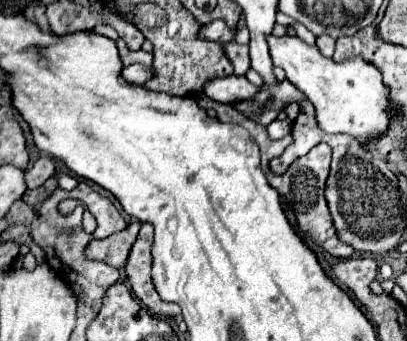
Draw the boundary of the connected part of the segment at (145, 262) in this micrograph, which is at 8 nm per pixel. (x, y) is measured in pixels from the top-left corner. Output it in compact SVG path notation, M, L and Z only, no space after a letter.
M144 222L142 228L140 228L140 234L138 234L130 254L128 254L126 276L130 280L130 286L132 286L134 294L150 308L152 314L174 318L174 316L180 314L180 306L172 304L172 302L164 302L152 286L152 278L150 278L152 240L154 240L154 226Z

